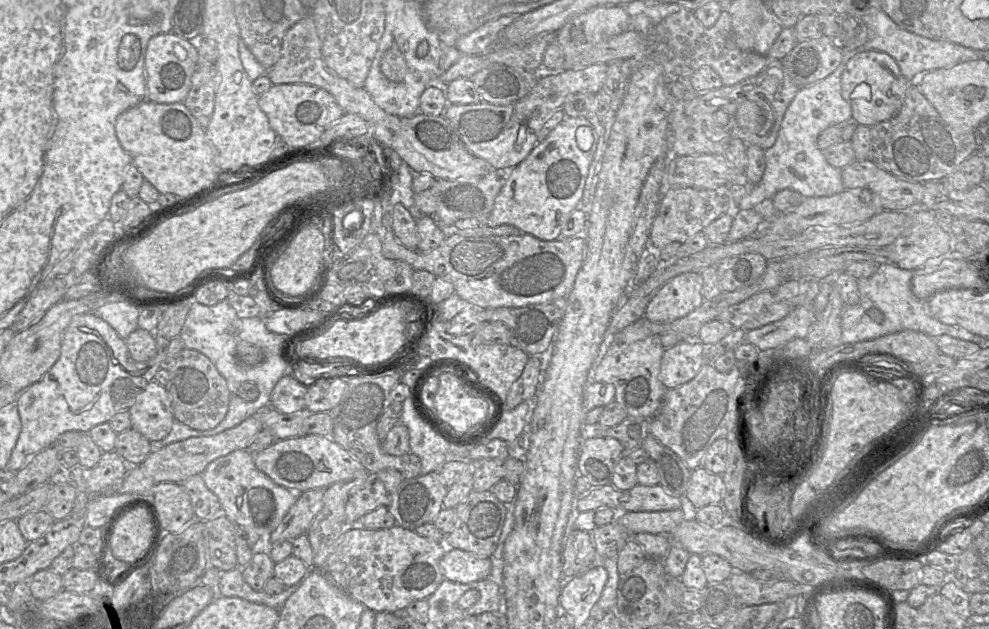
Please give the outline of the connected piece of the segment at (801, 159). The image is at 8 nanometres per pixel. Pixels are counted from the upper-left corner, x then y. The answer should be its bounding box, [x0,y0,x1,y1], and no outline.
[738,60,853,209]

